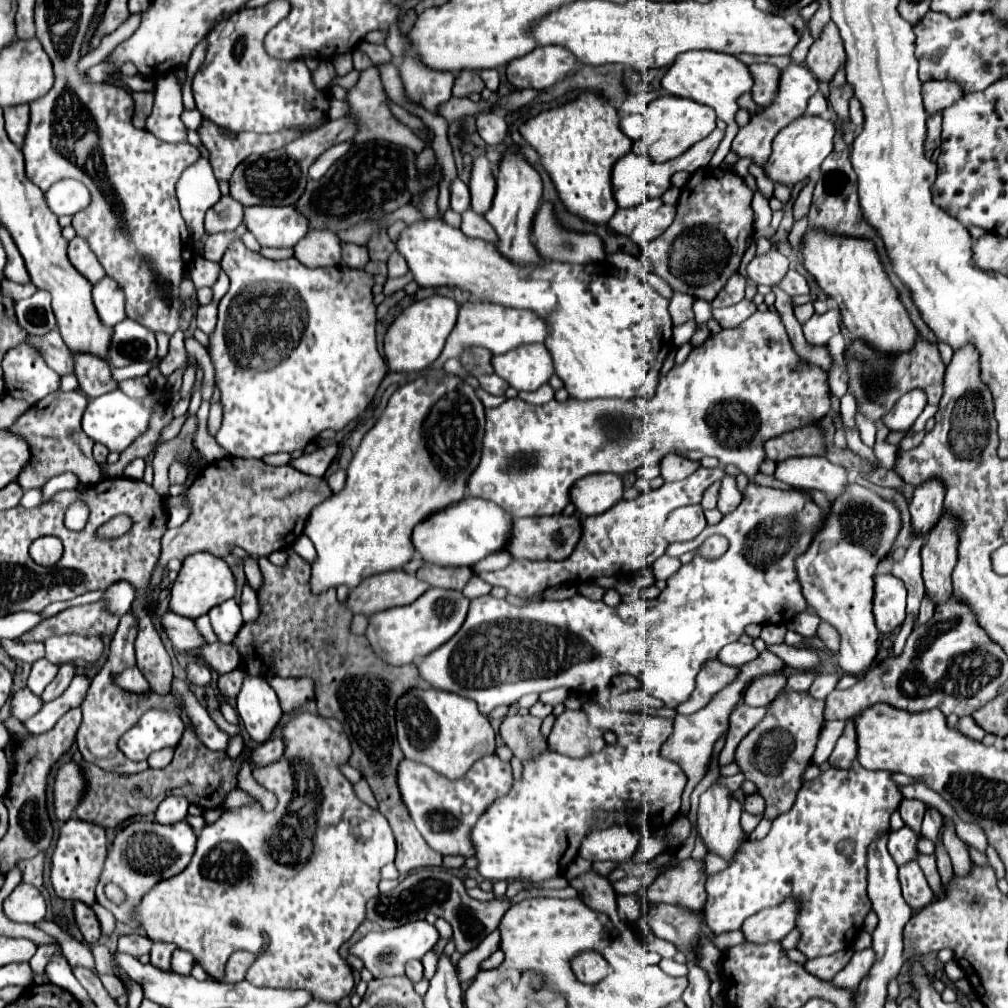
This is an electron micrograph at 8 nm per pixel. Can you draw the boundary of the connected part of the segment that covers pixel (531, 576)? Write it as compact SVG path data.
M699 468L689 478L673 484L663 484L657 490L641 492L633 500L621 500L613 508L597 516L581 518L581 542L567 560L513 560L507 568L497 572L479 572L479 578L491 586L503 586L509 594L519 598L531 598L545 588L559 586L565 582L587 584L599 576L615 576L617 572L637 572L651 566L659 556L665 554L667 542L663 542L663 522L669 512L681 506L699 504L703 492L717 480L725 476L719 468Z

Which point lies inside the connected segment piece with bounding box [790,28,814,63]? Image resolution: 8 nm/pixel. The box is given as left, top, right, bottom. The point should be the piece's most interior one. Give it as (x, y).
(799, 53)

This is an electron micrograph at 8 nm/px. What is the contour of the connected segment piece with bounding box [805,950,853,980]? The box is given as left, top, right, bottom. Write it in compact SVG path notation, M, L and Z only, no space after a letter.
M841 950L841 954L829 954L805 962L805 970L821 980L831 980L853 956L853 950Z

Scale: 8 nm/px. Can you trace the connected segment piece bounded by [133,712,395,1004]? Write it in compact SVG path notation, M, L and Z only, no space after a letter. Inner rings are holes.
M299 712L295 714L289 724L283 728L283 738L285 738L285 754L281 760L265 766L265 768L257 768L253 770L253 776L255 780L265 786L267 790L275 792L277 798L279 798L279 804L275 810L271 812L263 812L263 808L259 804L253 804L253 806L243 806L243 808L233 808L233 810L227 810L221 814L221 818L213 824L207 824L197 840L197 850L193 854L193 860L189 862L189 866L173 876L173 878L167 878L165 882L157 882L157 886L153 886L153 890L149 890L149 894L143 896L143 900L139 902L137 910L133 910L133 916L135 920L141 924L141 928L145 930L145 934L151 938L151 940L161 940L161 942L175 942L177 948L181 950L187 950L193 954L195 962L199 962L205 972L209 974L209 978L213 980L221 980L223 978L223 970L225 970L225 962L227 958L235 952L235 948L245 948L249 952L259 952L259 948L263 946L263 936L261 932L265 932L269 936L269 948L267 952L263 952L261 956L257 956L257 960L251 964L249 968L249 974L247 974L247 980L253 984L253 986L269 986L269 988L291 988L291 990L307 990L311 992L317 1000L321 1002L329 1002L329 1004L337 1004L341 998L349 996L353 992L353 974L349 970L349 966L345 966L347 962L339 956L339 948L343 942L347 942L353 932L357 930L357 926L365 920L365 904L369 898L377 896L379 894L379 880L381 880L381 868L389 862L395 860L395 838L393 838L393 832L391 832L391 826L389 822L383 818L383 814L379 814L377 810L373 810L371 806L363 804L355 792L353 792L353 786L351 782L339 772L339 766L347 762L349 758L349 738L347 734L343 732L343 726L339 720L329 720L329 718L321 718L317 714L309 714L309 712ZM287 826L287 838L271 838L275 830L281 830Z

